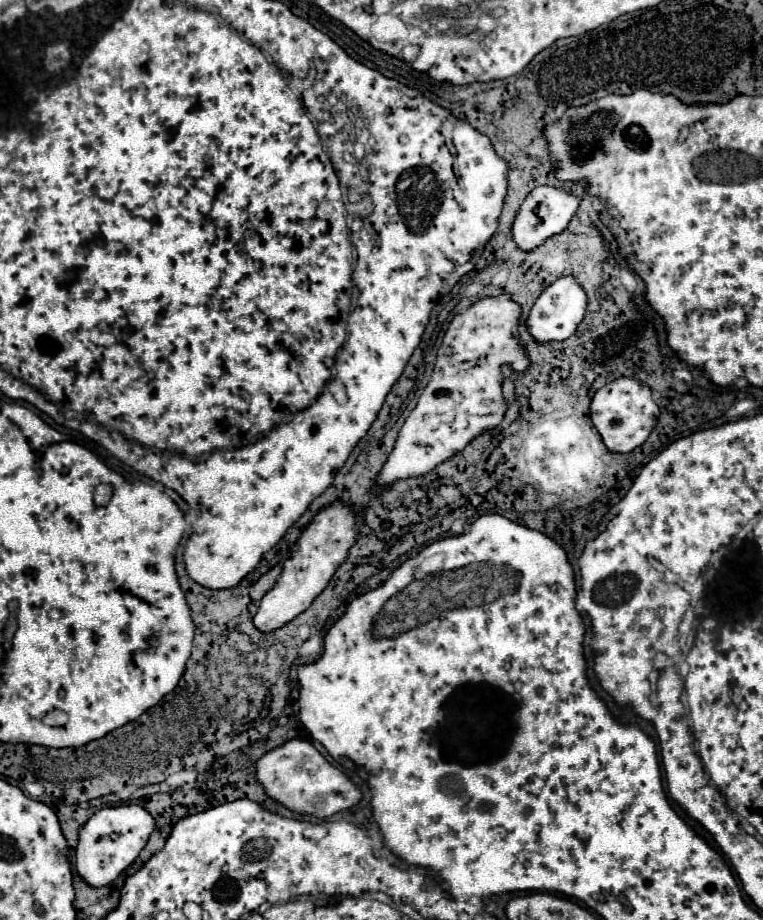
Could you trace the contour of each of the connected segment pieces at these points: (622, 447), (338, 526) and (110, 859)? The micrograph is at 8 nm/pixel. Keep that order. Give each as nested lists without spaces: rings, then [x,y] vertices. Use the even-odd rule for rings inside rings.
[[[619,377],[605,387],[601,387],[591,401],[591,419],[601,433],[609,451],[631,453],[635,447],[643,445],[649,433],[655,429],[659,417],[659,405],[653,401],[651,389],[639,379]]]
[[[335,501],[315,515],[309,527],[303,529],[301,539],[297,541],[291,557],[285,561],[285,567],[277,585],[263,597],[261,607],[253,617],[253,625],[261,633],[271,633],[287,625],[289,621],[293,621],[327,587],[331,573],[335,573],[335,569],[347,559],[347,549],[355,543],[357,523],[359,523],[359,515],[355,515],[353,509],[343,501]]]
[[[119,805],[99,809],[79,831],[79,845],[75,849],[77,855],[77,871],[79,875],[93,887],[109,885],[119,873],[129,867],[155,829],[153,815],[141,805]]]

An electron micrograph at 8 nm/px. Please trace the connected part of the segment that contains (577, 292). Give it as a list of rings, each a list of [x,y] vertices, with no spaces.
[[[565,275],[559,277],[555,283],[551,283],[535,301],[527,325],[531,335],[539,341],[539,343],[547,343],[547,341],[563,341],[567,337],[571,337],[577,329],[577,325],[583,321],[587,311],[587,293],[585,289],[575,281],[573,275]]]

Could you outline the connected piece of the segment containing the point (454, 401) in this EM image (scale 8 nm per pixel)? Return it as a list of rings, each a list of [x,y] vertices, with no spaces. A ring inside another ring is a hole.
[[[509,293],[483,297],[453,317],[437,351],[431,381],[403,423],[389,459],[375,477],[381,489],[387,489],[399,479],[427,475],[443,461],[461,453],[469,441],[503,421],[507,411],[507,399],[501,391],[503,367],[527,371],[531,365],[523,343],[513,335],[519,317],[521,305]]]

